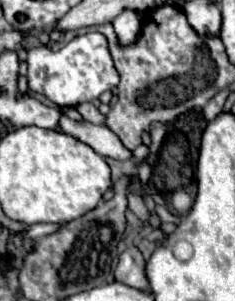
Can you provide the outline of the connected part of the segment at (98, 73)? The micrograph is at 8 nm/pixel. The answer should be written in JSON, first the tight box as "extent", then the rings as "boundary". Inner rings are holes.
{"extent":[27,32,119,106],"boundary":[[[87,32],[73,38],[67,46],[53,52],[47,46],[37,46],[27,50],[27,78],[29,90],[35,94],[47,96],[59,106],[77,106],[81,102],[97,100],[105,90],[113,90],[119,84],[119,72],[113,66],[109,54],[107,38],[99,32]]]}

